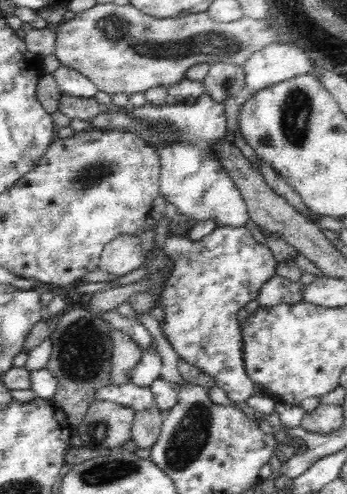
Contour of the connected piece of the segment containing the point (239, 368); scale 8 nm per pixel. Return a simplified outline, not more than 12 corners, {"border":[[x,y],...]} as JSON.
{"border":[[250,226],[164,241],[160,330],[232,402],[255,385],[237,312],[275,276]]}

